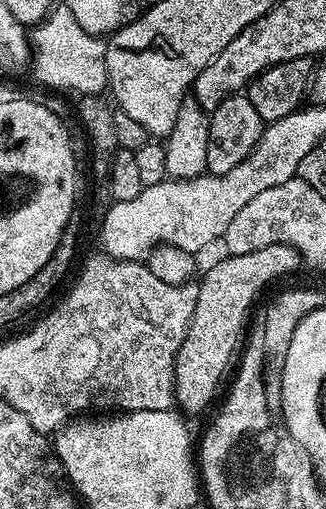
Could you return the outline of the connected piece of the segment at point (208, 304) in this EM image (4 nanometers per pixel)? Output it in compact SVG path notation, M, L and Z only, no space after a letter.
M267 245L267 249L255 249L255 253L226 254L224 258L199 279L195 313L175 357L173 398L182 412L205 411L218 402L242 354L245 326L249 323L253 302L272 279L303 267L301 254L291 245Z

